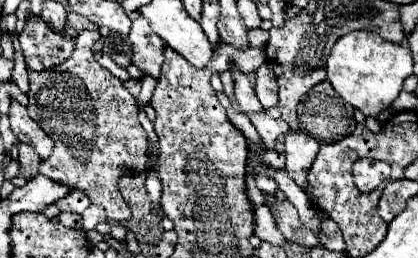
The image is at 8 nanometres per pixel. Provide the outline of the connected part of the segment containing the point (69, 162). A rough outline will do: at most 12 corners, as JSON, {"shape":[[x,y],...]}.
{"shape":[[98,31],[44,73],[28,113],[60,127],[40,173],[110,223],[118,181],[146,169],[136,99],[94,59]]}

